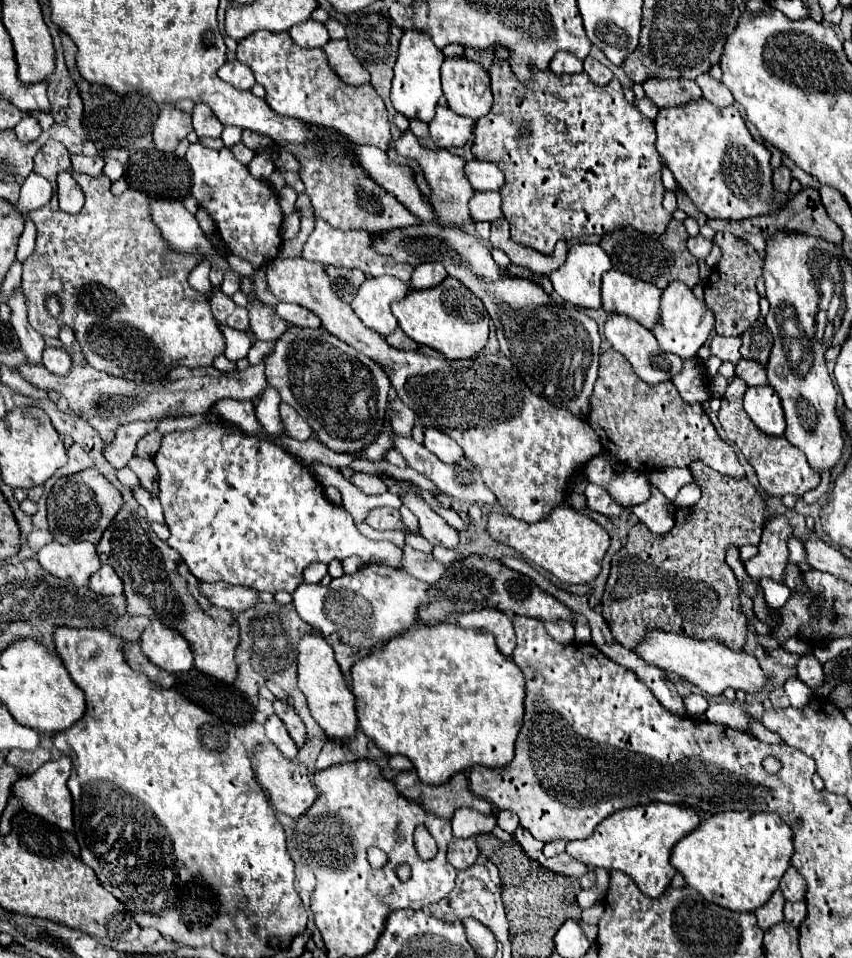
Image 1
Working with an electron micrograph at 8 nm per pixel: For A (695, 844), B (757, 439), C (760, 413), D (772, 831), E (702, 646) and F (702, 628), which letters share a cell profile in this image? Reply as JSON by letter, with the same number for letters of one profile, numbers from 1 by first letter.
{"A":1,"B":2,"C":3,"D":1,"E":4,"F":5}

